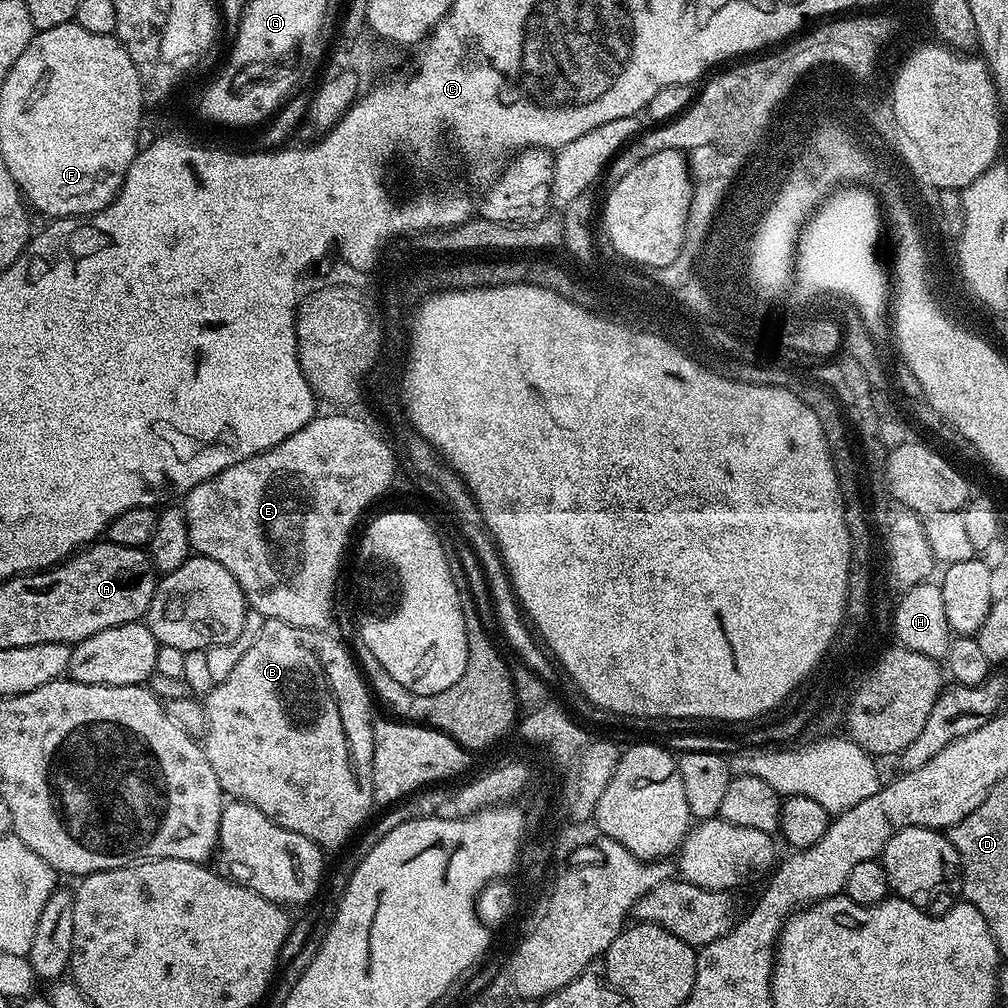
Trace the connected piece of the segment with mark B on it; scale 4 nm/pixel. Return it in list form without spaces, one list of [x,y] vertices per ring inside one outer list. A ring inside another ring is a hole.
[[[268,620],[262,634],[258,634],[254,646],[250,646],[250,650],[246,650],[246,654],[242,654],[242,659],[238,662],[238,666],[234,666],[234,671],[227,676],[226,682],[214,684],[211,691],[202,700],[206,725],[202,732],[202,737],[204,736],[202,747],[214,770],[214,778],[218,778],[221,793],[227,794],[233,801],[249,804],[262,810],[262,814],[266,814],[268,820],[273,820],[275,824],[286,830],[294,830],[294,834],[302,834],[306,838],[310,838],[324,850],[340,848],[352,835],[355,837],[361,831],[365,821],[369,819],[368,811],[374,808],[372,798],[374,742],[370,735],[374,719],[374,713],[372,713],[374,696],[353,653],[349,649],[347,652],[334,637],[328,637],[328,634],[327,631],[319,628],[290,626],[290,622]]]

